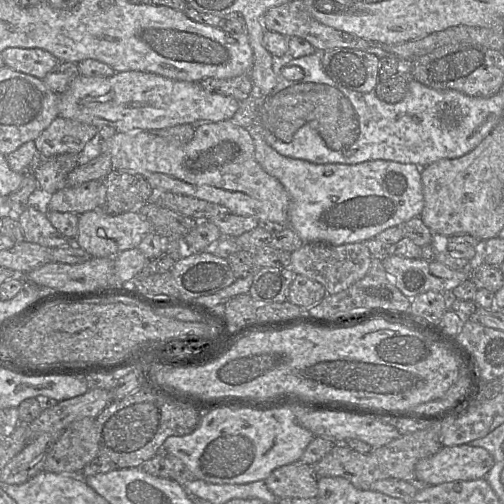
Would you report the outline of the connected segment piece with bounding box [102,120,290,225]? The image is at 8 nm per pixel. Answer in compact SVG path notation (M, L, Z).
M230 120L203 123L195 130L193 138L187 143L167 140L147 131L116 132L112 137L102 140L102 154L110 156L114 170L144 176L156 193L172 192L193 196L223 205L236 215L253 216L258 220L288 225L290 197L285 187L277 178L264 171L256 161L254 142L249 131L233 124Z

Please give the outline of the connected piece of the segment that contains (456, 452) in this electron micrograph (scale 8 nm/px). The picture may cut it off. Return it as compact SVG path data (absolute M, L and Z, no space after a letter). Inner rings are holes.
M443 446L436 454L416 464L415 477L427 486L484 479L493 465L492 455L482 447Z

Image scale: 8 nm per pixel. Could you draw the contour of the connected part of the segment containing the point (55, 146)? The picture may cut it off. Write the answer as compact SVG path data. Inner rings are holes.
M58 116L34 142L41 159L64 153L79 154L98 129L94 125Z

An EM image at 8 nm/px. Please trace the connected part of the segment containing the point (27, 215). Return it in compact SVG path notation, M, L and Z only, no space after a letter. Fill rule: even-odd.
M25 206L18 216L24 238L30 243L55 248L75 242L62 235L49 221L45 213L32 206Z

